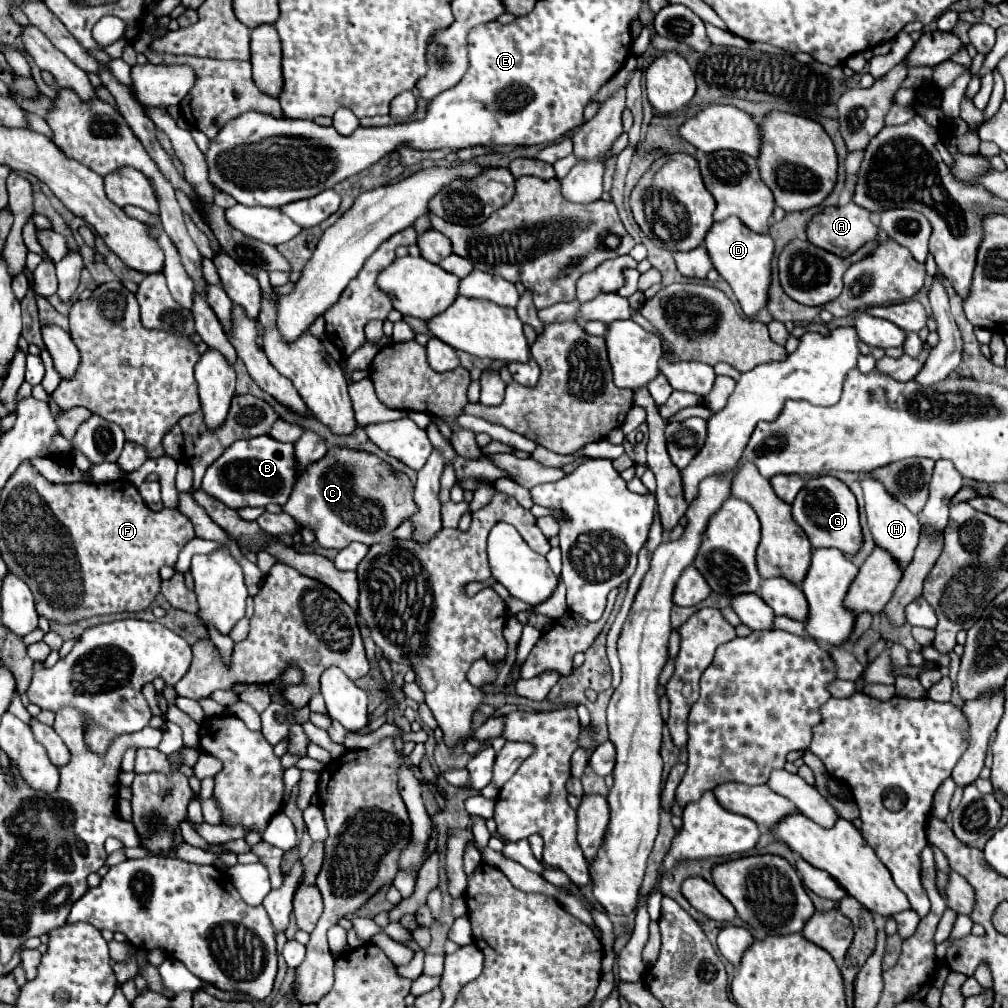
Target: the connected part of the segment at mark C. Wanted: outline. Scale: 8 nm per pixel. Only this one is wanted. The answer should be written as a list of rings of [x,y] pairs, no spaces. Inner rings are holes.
[[[332,448],[320,462],[310,464],[308,472],[296,478],[284,512],[302,526],[316,532],[316,540],[324,548],[342,550],[352,542],[366,546],[378,544],[416,512],[410,478],[396,474],[386,462],[368,452],[348,448]]]

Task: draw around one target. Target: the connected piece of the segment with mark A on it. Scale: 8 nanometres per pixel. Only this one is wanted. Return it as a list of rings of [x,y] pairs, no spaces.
[[[848,202],[846,206],[830,206],[830,208],[824,208],[822,212],[818,212],[808,222],[806,236],[814,246],[824,248],[826,252],[832,252],[840,258],[846,258],[852,252],[856,252],[860,246],[864,246],[866,242],[872,242],[878,236],[878,228],[872,224],[868,210],[856,206],[854,202]]]

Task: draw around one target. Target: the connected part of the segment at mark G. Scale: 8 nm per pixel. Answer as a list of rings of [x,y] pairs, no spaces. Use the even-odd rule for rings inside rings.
[[[834,476],[810,478],[792,504],[792,518],[806,532],[814,548],[838,548],[846,556],[852,556],[862,546],[856,498],[850,488]]]

